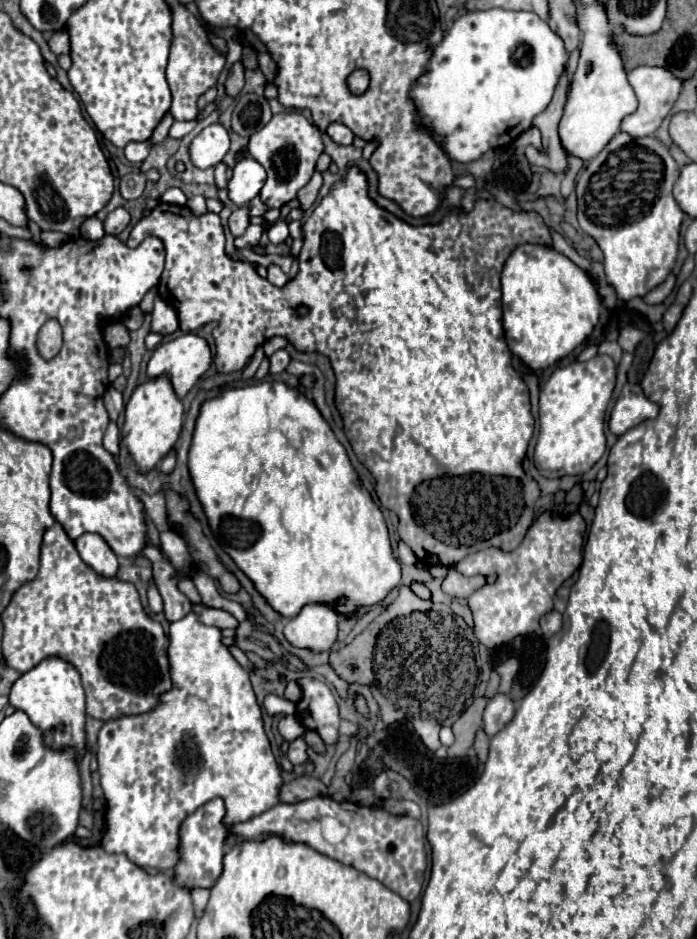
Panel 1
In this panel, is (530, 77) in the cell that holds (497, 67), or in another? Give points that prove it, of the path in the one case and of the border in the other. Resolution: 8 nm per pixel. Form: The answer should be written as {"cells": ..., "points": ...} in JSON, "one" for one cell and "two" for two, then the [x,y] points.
{"cells":"one","points":[[512,73]]}

